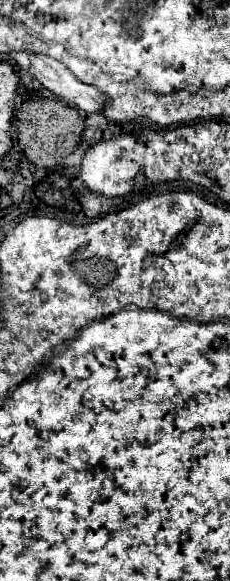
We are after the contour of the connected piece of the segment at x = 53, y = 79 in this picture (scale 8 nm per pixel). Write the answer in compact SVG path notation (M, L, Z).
M35 55L33 77L37 77L45 89L49 89L57 97L65 99L67 103L77 105L85 113L93 113L93 111L99 113L103 103L105 103L105 97L95 87L81 83L57 59L51 59L45 55L39 55L39 57Z

